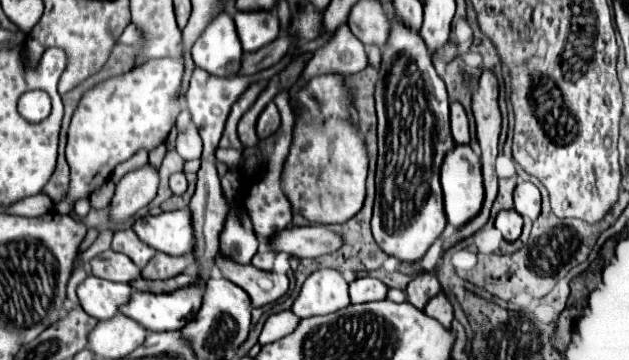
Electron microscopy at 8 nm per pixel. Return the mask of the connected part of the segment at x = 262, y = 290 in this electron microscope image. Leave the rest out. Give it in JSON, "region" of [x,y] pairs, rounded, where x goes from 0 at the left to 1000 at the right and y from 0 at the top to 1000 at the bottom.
{"region":[[[358,728],[358,739],[348,739],[355,772],[367,778],[380,800],[386,800],[402,850],[421,850],[447,828],[459,800],[459,772],[453,761],[440,756],[421,756],[409,750],[405,739],[370,739],[370,728]]]}

